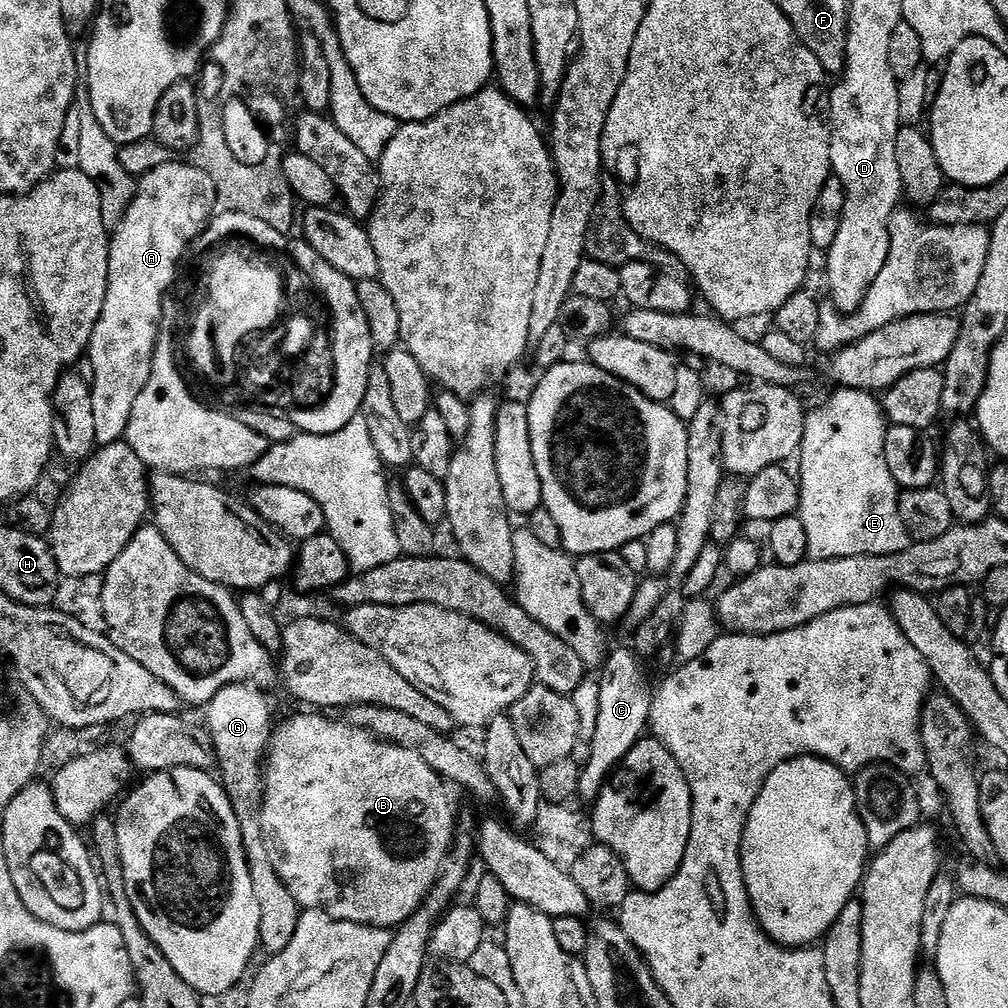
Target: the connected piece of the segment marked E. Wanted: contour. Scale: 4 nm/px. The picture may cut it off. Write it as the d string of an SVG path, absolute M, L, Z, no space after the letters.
M836 388L833 396L825 402L821 408L816 408L804 417L804 437L800 443L798 461L800 460L800 472L798 471L798 483L800 485L800 507L798 517L806 530L806 546L808 556L814 560L833 560L834 558L846 558L847 556L885 556L886 554L898 554L910 546L910 537L906 526L902 522L900 513L901 489L894 482L894 474L890 474L890 466L886 466L884 457L884 443L889 425L881 401L873 393L854 390L853 388Z

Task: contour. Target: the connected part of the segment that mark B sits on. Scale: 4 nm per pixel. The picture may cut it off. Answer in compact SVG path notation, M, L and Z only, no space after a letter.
M312 714L316 716L292 716L284 725L277 727L272 733L272 742L266 753L266 767L264 769L264 836L271 847L270 862L274 862L274 870L278 878L294 894L301 909L324 912L332 920L345 920L355 924L364 924L367 928L395 929L406 923L415 912L424 904L424 899L430 894L430 890L436 885L440 872L444 868L449 852L454 843L454 825L458 816L452 813L452 800L448 797L449 789L440 775L414 750L402 750L402 746L389 744L383 740L377 740L370 732L362 728L353 728L343 719L327 720L327 715Z

